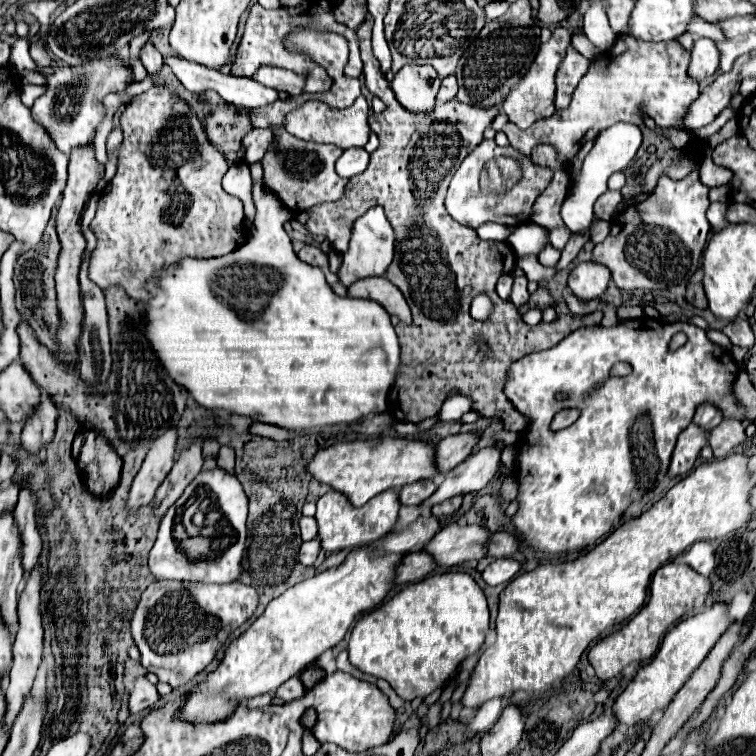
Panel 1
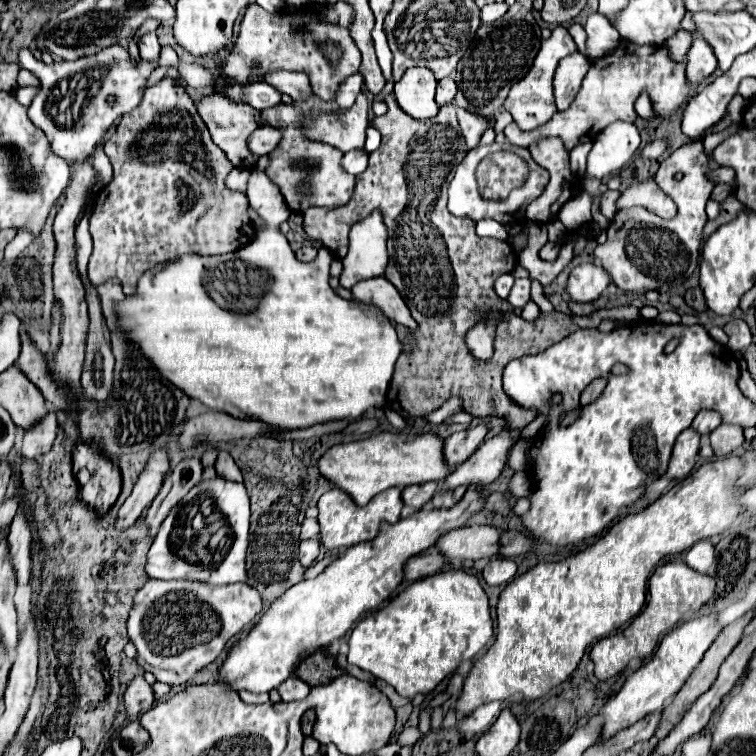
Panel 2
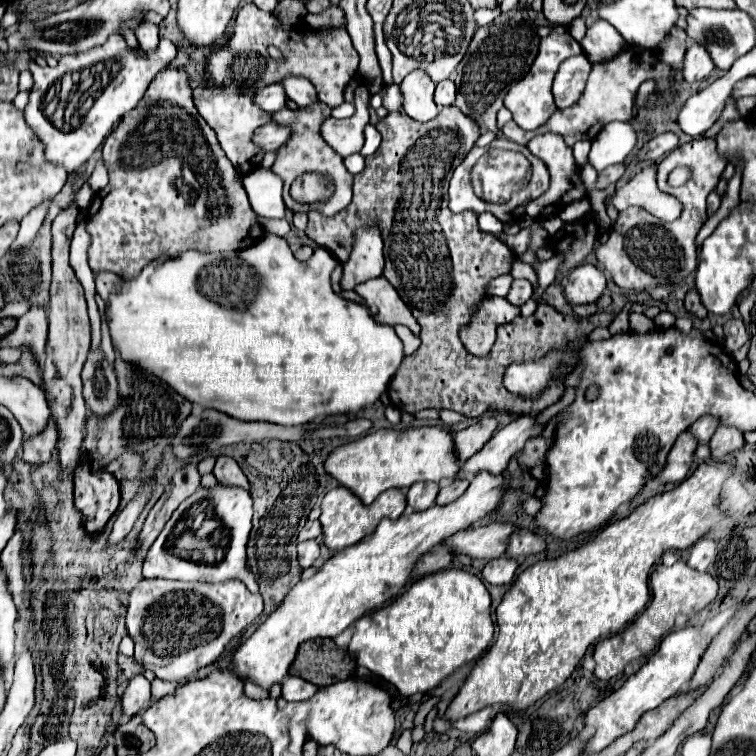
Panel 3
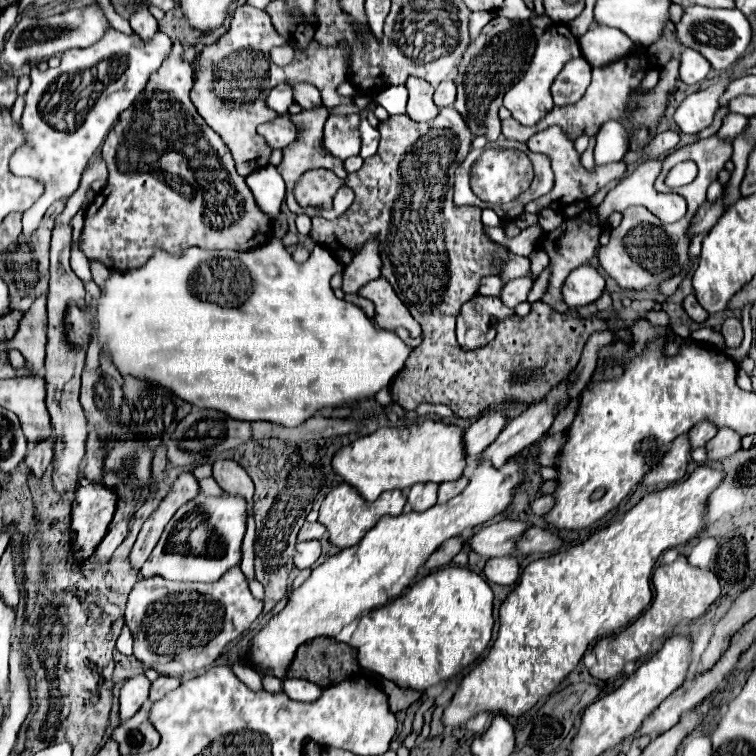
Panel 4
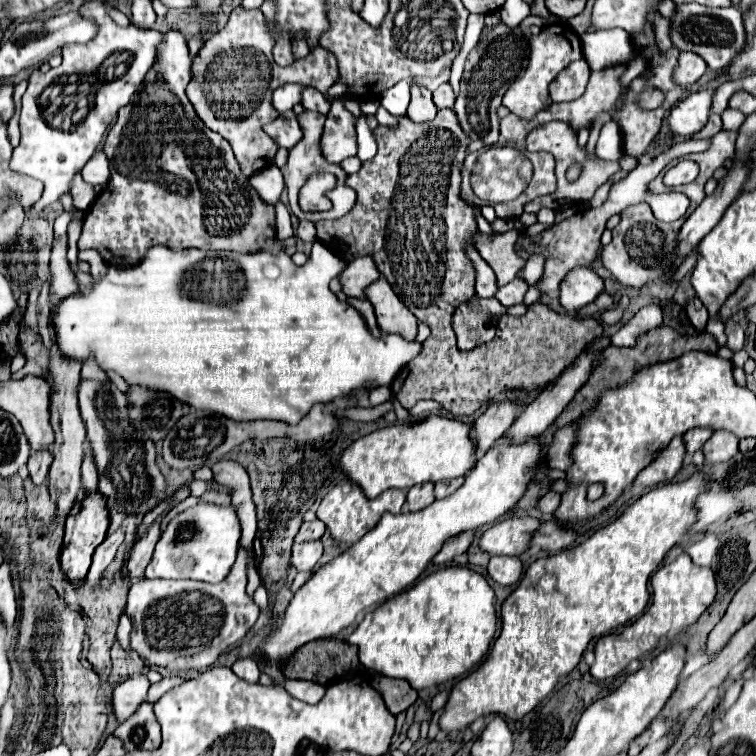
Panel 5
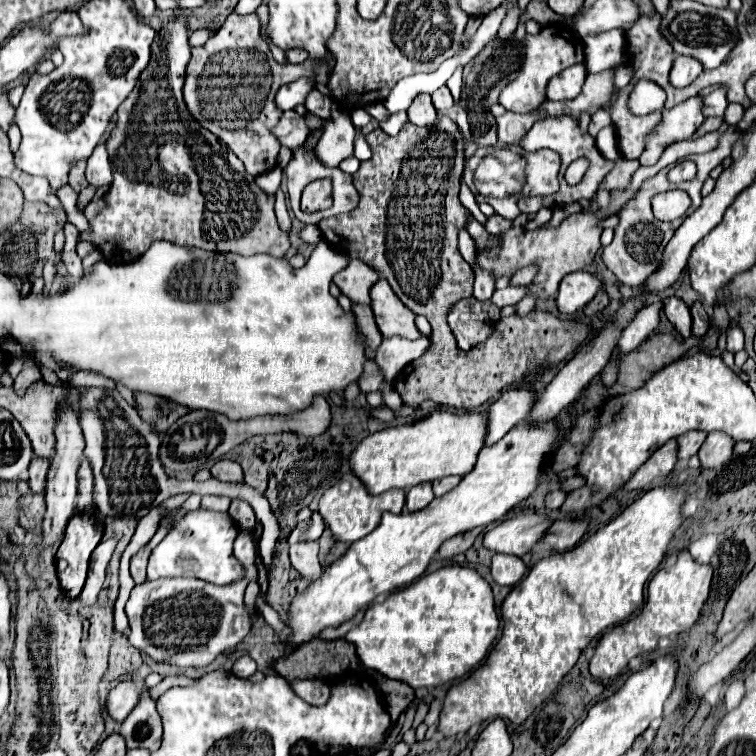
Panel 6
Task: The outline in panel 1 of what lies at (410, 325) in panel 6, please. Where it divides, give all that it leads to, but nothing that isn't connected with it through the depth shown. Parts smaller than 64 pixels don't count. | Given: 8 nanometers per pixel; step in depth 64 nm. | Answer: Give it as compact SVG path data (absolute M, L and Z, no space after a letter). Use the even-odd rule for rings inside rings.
M362 278L348 288L350 298L364 298L378 302L390 316L396 316L404 324L412 324L410 308L402 296L402 292L388 282L386 278Z

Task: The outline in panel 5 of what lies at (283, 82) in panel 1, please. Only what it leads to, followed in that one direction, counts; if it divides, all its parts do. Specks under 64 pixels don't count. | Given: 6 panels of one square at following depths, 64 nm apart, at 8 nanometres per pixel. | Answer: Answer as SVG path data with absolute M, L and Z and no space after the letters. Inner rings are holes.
M306 88L302 94L302 104L306 110L310 112L320 112L320 114L328 114L330 110L330 102L324 98L322 92L318 92L316 88Z

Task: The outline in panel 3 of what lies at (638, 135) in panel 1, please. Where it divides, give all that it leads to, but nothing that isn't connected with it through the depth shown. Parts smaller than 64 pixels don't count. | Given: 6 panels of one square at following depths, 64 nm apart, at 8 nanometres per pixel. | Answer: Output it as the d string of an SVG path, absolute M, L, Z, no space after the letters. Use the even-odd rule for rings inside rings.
M610 122L592 140L588 154L592 166L600 172L606 166L624 162L636 144L636 134L628 122ZM582 198L582 200L572 202L570 206L566 206L566 208L560 212L560 218L562 218L564 222L574 222L574 220L582 218L582 216L588 214L588 212L590 212L590 202L588 202L588 198Z

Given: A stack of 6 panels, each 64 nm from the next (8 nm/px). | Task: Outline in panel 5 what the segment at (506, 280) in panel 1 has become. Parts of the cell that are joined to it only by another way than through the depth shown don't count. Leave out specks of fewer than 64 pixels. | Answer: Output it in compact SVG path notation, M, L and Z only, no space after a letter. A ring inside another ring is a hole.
M472 244L466 248L466 254L468 254L468 258L470 258L470 262L474 264L474 270L476 270L476 296L478 298L492 298L498 290L496 276L492 272L492 268L480 258L478 250L472 248Z

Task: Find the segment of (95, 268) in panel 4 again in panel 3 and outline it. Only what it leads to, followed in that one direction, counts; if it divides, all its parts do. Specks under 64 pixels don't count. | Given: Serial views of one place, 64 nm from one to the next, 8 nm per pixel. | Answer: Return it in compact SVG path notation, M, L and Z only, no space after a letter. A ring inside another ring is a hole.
M98 272L98 274L94 274L94 280L96 280L98 294L106 300L108 294L114 292L114 284L118 282L118 276L112 272Z

